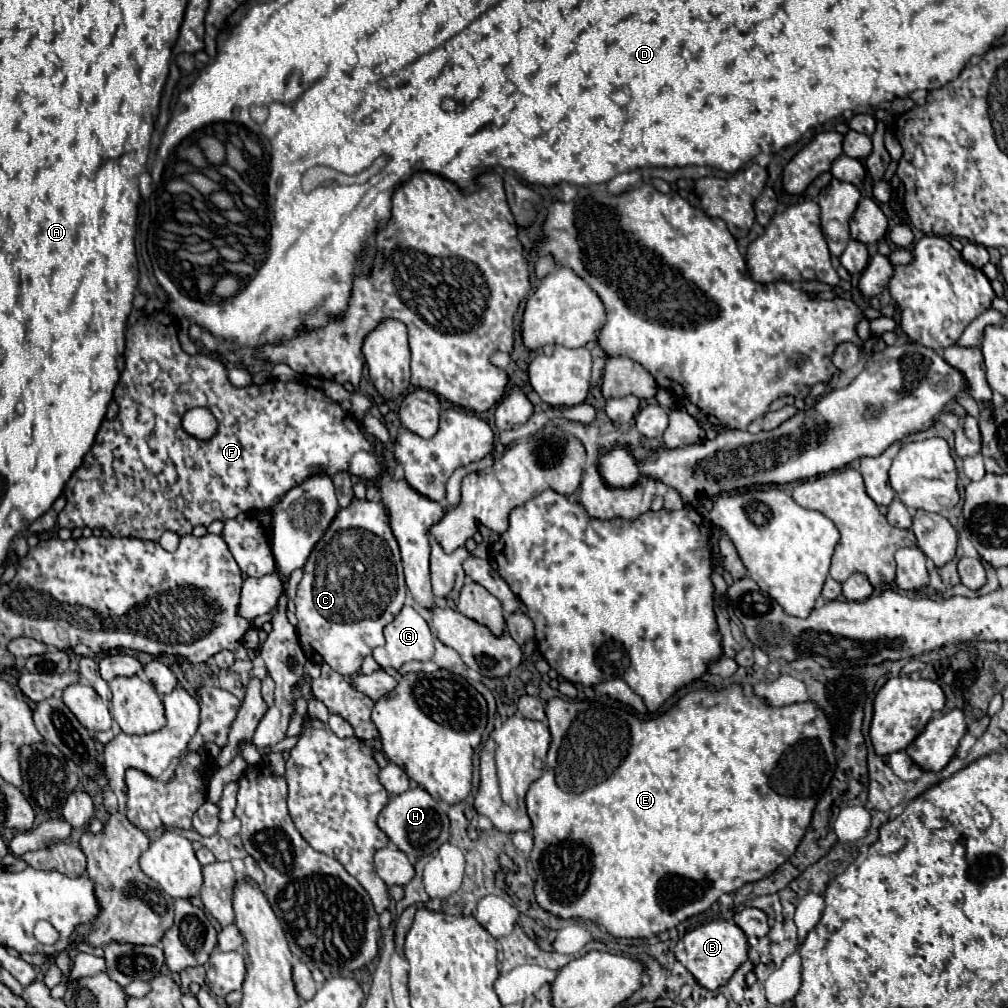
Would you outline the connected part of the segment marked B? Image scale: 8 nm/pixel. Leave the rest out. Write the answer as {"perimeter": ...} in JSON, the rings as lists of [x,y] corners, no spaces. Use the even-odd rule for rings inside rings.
{"perimeter":[[[713,920],[709,924],[703,924],[683,936],[683,940],[675,948],[675,956],[683,966],[697,978],[697,982],[709,990],[717,990],[721,984],[725,984],[733,972],[747,960],[747,936],[745,932],[727,920]]]}

